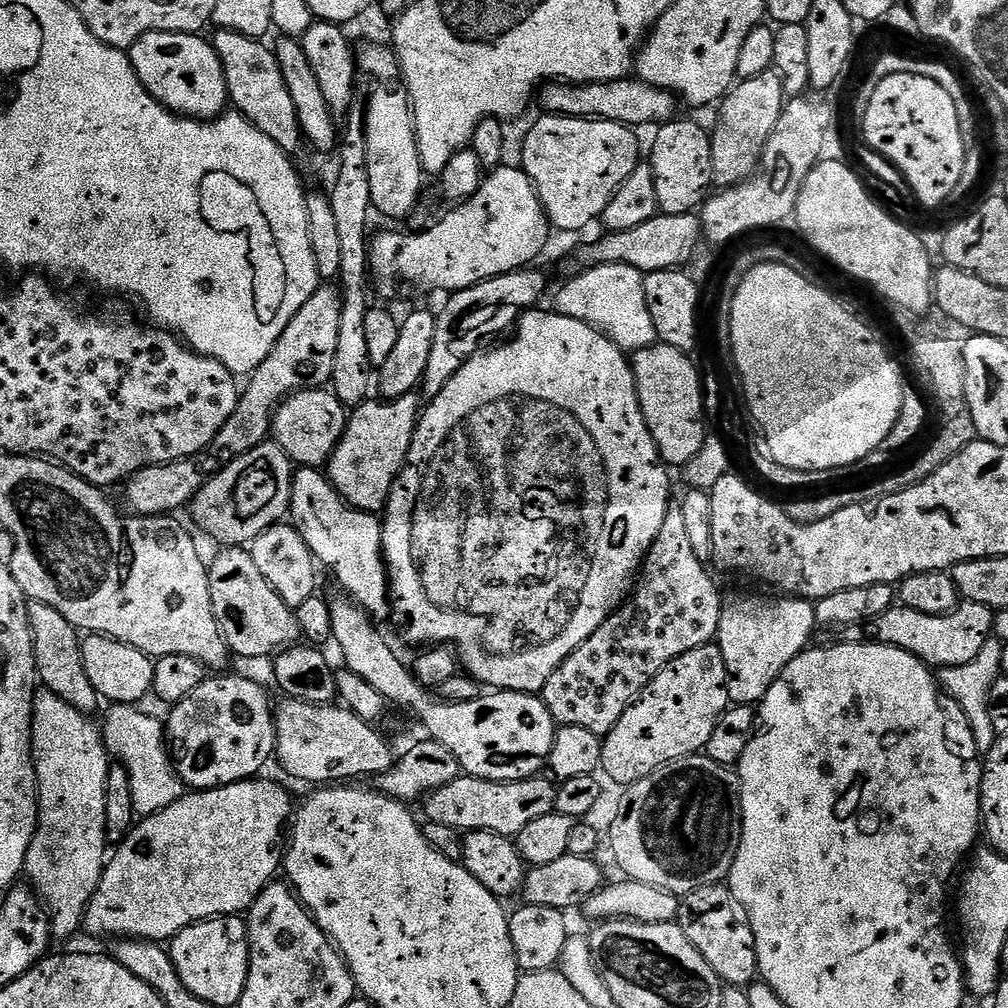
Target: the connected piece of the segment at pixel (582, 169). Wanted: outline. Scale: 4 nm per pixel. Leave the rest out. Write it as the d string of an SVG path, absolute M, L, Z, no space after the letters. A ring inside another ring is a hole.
M541 115L541 120L529 130L524 136L524 149L520 152L519 163L522 165L524 172L530 178L530 182L536 187L538 198L544 207L544 213L548 216L549 225L553 229L556 228L560 232L580 232L583 228L588 228L593 223L599 221L600 215L606 210L606 206L610 202L610 198L614 198L616 191L622 186L622 182L626 182L626 178L630 178L630 174L634 174L636 167L641 164L642 156L640 156L640 144L636 141L637 134L631 127L619 124L616 121L606 121L598 119L580 119L578 117L570 117L564 115Z

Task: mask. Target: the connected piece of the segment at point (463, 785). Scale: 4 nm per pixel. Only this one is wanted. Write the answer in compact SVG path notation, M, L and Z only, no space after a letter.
M461 774L450 786L442 786L423 797L423 819L438 822L438 826L450 826L454 831L497 832L515 838L530 822L556 811L557 785L551 779L543 780L537 774L529 780L483 780L477 776Z

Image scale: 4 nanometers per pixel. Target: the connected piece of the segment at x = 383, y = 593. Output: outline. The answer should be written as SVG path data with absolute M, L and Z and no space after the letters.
M297 467L292 473L290 523L302 534L317 565L329 568L344 587L343 595L355 600L373 618L389 615L390 583L384 563L382 524L373 513L346 503L321 469Z

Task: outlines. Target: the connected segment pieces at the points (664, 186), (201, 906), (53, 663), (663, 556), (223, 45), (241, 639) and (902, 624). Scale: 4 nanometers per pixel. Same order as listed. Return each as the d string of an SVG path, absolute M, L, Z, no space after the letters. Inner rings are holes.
M677 118L667 123L661 123L655 130L656 137L652 140L652 157L650 163L654 174L654 194L659 215L693 214L703 205L710 189L713 187L714 162L711 161L712 138L709 129L695 124L692 120Z
M253 778L221 788L192 790L174 806L143 817L104 865L104 873L84 913L83 931L92 936L168 942L184 928L217 916L247 913L258 894L282 868L286 829L294 816L292 796L280 784Z
M37 600L28 605L28 629L32 632L32 645L34 646L34 658L36 659L36 675L39 683L45 689L58 698L62 698L64 704L74 706L85 714L95 713L95 708L102 704L102 698L90 686L90 678L86 678L86 666L82 666L82 636L78 629L54 606L46 606Z
M679 502L669 503L666 510L666 516L662 518L662 530L658 530L658 538L654 538L654 542L648 548L648 555L645 556L643 565L638 573L638 579L634 585L634 591L629 599L625 600L615 612L609 616L606 622L602 622L602 626L598 626L598 630L594 630L594 634L586 642L582 642L582 646L578 646L578 650L574 650L574 654L570 654L570 658L566 658L566 662L562 662L562 666L558 666L558 670L554 670L554 674L550 674L550 682L546 682L542 693L544 705L550 710L552 719L560 726L582 726L582 730L590 730L598 737L607 736L610 730L614 730L614 726L618 726L618 718L622 718L622 714L628 709L629 704L643 692L644 688L656 675L662 671L666 665L674 658L678 658L682 654L686 654L690 650L694 650L703 644L710 644L715 641L716 631L722 619L722 599L720 600L720 592L716 589L716 584L712 581L712 576L707 572L705 561L699 560L694 555L694 550L690 547L688 541L686 526L682 515L682 506Z
M222 28L215 34L217 36L211 37L210 43L226 74L231 107L245 116L257 132L274 138L283 152L296 158L306 148L306 141L304 131L300 129L298 113L294 110L294 102L290 99L290 90L286 90L286 78L282 78L282 70L276 61L275 51L269 45L267 48L263 39L255 40L234 30Z
M224 546L219 551L208 564L210 602L229 649L248 660L260 660L263 656L275 657L281 649L301 643L295 611L288 608L286 602L278 598L274 586L262 578L251 551L244 546Z
M973 600L957 604L953 612L946 614L918 614L918 610L893 606L876 617L875 639L881 644L889 644L914 654L936 670L966 666L974 662L993 639L995 617L996 612L990 606L982 606L982 602Z

